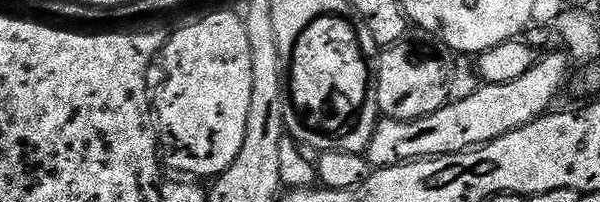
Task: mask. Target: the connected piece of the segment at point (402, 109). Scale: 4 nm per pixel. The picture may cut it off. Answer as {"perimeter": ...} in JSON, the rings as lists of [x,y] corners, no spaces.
{"perimeter":[[[405,46],[383,49],[374,68],[376,104],[389,120],[417,120],[447,104],[450,72],[440,60],[423,60]]]}

